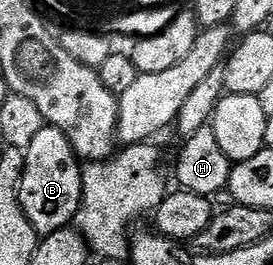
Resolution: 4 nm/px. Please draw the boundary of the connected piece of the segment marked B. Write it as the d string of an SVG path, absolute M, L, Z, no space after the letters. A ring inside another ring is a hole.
M47 124L28 144L22 183L18 186L18 199L22 211L34 225L39 235L45 236L53 230L67 229L75 221L80 208L83 163L75 154L68 136L60 128Z

